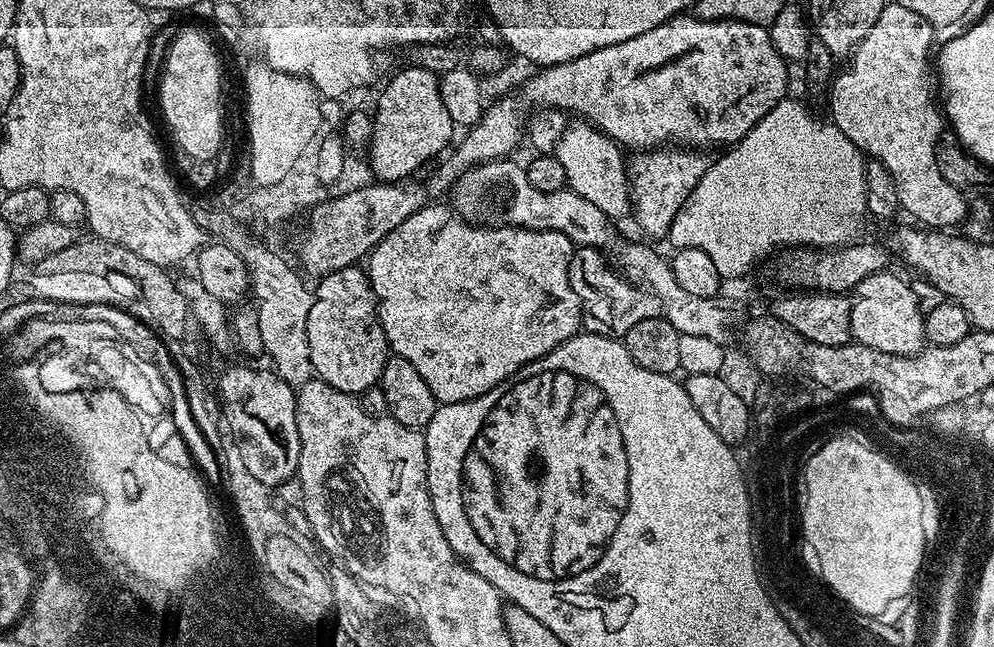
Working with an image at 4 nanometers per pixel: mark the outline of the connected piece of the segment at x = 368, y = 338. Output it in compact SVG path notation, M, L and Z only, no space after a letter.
M353 266L334 270L328 276L319 277L312 294L310 318L306 318L306 338L310 342L310 362L312 371L334 390L359 394L367 388L375 388L380 383L380 375L386 366L390 349L388 339L382 330L380 314L376 310L376 295L368 281L368 273L363 267Z

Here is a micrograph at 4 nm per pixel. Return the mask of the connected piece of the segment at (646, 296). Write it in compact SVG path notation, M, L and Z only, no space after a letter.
M577 247L570 258L568 273L570 286L574 294L578 294L587 331L596 332L600 336L623 338L633 326L638 326L638 322L646 322L646 318L658 318L664 314L662 302L658 302L652 293L643 288L635 288L625 280L598 248Z

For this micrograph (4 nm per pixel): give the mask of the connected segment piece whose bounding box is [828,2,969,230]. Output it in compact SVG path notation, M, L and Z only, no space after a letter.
M888 2L885 8L878 16L878 20L871 27L869 34L862 42L857 45L855 51L847 57L848 69L844 73L837 75L830 85L830 93L828 104L832 107L831 123L838 126L838 130L842 130L842 134L846 134L846 138L850 138L850 142L854 142L854 146L863 150L871 159L880 160L886 166L886 170L890 170L890 174L894 178L894 186L898 186L898 198L900 199L900 208L905 212L908 211L913 216L917 225L923 226L928 230L952 230L963 225L964 218L968 213L969 201L966 199L965 193L960 192L954 186L950 186L950 182L946 182L946 178L942 178L942 170L938 170L938 158L936 157L936 149L942 143L940 131L946 128L945 121L942 119L941 109L932 101L932 92L934 96L934 84L928 81L928 68L930 72L930 56L928 60L928 51L932 48L932 32L933 25L927 20L922 19L918 14L914 14L914 10L906 10L906 6L898 6L895 2Z

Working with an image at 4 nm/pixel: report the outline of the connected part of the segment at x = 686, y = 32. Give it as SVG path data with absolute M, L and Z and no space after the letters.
M681 14L662 22L662 26L654 26L654 30L646 30L646 34L638 34L638 38L629 38L626 42L618 42L618 46L602 46L582 58L574 58L570 62L561 65L555 64L549 68L540 68L524 84L524 96L536 108L558 108L565 114L571 114L576 118L583 118L593 124L602 134L606 134L611 140L631 150L655 150L665 146L683 146L689 150L708 150L711 144L724 144L731 146L738 143L752 127L757 124L778 101L785 99L788 92L788 68L789 61L774 50L771 31L763 24L751 24L741 20L697 20L695 15Z

